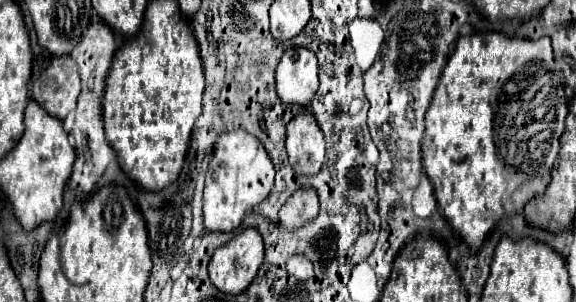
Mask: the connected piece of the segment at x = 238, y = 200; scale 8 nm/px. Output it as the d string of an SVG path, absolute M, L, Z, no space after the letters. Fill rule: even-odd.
M224 131L214 145L212 161L206 173L204 187L204 227L206 231L230 233L240 223L242 217L266 201L274 189L274 165L264 149L264 145L246 131Z

